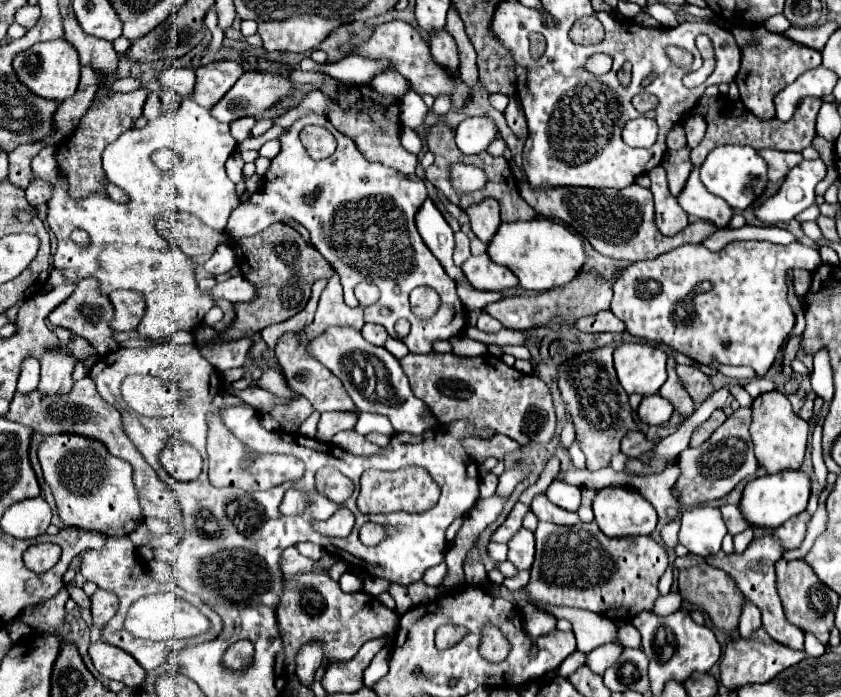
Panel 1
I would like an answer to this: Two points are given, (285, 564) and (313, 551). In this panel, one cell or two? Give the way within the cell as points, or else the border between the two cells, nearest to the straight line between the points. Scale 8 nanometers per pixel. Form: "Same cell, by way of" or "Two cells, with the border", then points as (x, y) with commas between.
Two cells, with the border (295, 546), (303, 556), (311, 558), (311, 560), (314, 560), (315, 562)

